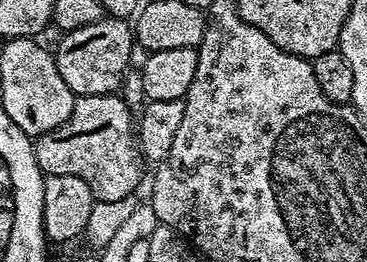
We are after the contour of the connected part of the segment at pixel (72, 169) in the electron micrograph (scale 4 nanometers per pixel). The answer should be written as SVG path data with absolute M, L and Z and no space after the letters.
M120 94L83 95L74 98L73 112L63 125L36 136L33 152L42 175L67 173L67 177L79 177L91 188L94 200L101 203L121 203L141 183L143 160L135 134L135 115L122 101Z

